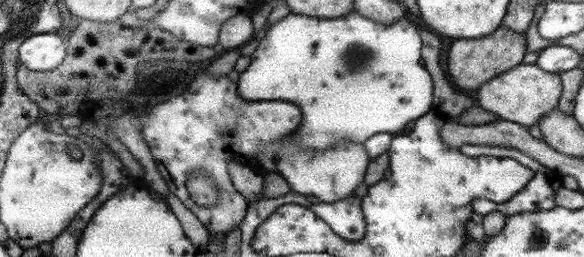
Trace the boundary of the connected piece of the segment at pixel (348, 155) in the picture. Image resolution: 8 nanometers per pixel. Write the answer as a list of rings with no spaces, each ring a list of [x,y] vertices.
[[[289,134],[282,139],[283,151],[278,161],[278,169],[281,177],[286,179],[291,191],[306,196],[314,195],[322,203],[334,203],[352,196],[352,191],[364,181],[366,167],[368,167],[367,149],[362,144],[347,142],[337,144],[332,150],[322,152],[302,152],[289,137]]]

